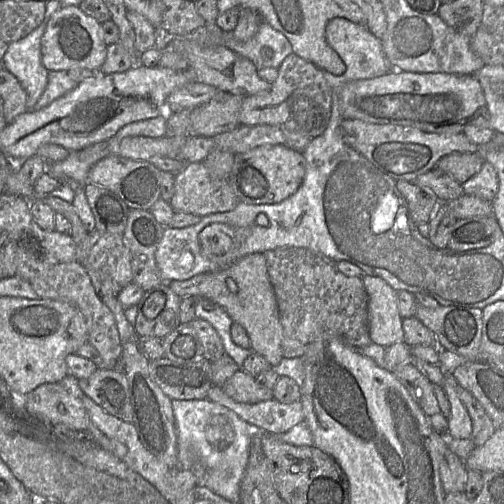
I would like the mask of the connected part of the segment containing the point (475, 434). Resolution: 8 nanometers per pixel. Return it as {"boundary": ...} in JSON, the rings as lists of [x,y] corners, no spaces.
{"boundary":[[[460,387],[459,398],[472,421],[470,439],[476,447],[481,447],[493,435],[496,427],[486,414],[482,405],[469,391]]]}

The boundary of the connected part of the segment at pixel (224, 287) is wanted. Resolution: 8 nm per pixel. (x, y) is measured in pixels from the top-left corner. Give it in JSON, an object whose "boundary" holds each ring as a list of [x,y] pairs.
{"boundary":[[[263,253],[249,254],[229,267],[216,272],[197,274],[184,281],[171,281],[172,289],[181,297],[202,297],[222,307],[247,332],[253,352],[276,366],[283,357],[283,328],[273,286],[270,282]]]}

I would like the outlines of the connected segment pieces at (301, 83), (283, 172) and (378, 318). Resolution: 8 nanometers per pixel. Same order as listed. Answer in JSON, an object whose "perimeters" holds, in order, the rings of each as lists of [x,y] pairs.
{"perimeters":[[[[292,53],[278,68],[277,79],[269,91],[244,96],[239,123],[242,125],[276,125],[314,139],[328,126],[332,111],[332,87],[313,63]]],[[[264,145],[235,154],[227,180],[241,202],[274,204],[287,199],[298,190],[305,172],[306,160],[301,152],[283,145]]],[[[362,276],[368,296],[368,332],[371,341],[385,348],[404,342],[397,291],[377,276]]]]}

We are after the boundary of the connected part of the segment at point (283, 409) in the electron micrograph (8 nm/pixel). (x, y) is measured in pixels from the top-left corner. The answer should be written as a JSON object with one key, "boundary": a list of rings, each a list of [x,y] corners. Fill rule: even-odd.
{"boundary":[[[216,385],[209,390],[207,399],[233,411],[252,429],[270,434],[285,433],[304,422],[300,401],[285,404],[270,399],[258,403],[240,403],[227,396],[221,387]]]}

